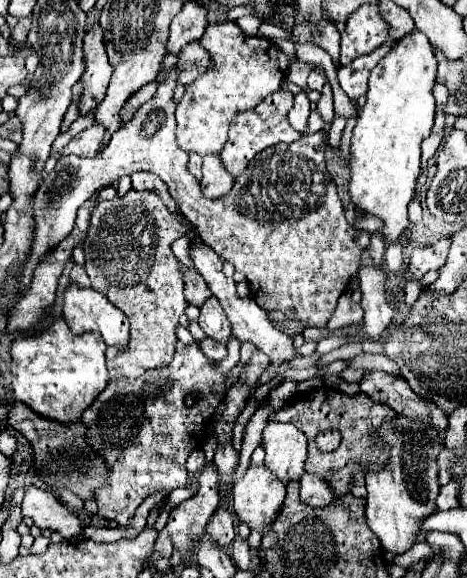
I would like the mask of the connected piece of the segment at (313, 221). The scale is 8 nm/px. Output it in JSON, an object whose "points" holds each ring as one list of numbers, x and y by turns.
{"points":[[174,69,162,83,158,83,158,89,156,89,154,97,136,111,136,115,134,115,132,121,128,121,128,123,124,123,124,127,120,127,122,133,116,131,116,133,112,135,110,143,100,151,98,157,94,157,94,159,82,159,82,157,76,157,76,155,64,155,64,157,58,157,56,167,54,167,48,175,44,175,42,183,38,185,38,191,34,193,34,199,32,199,32,211,34,211,34,241,32,241,32,247,30,247,32,253,28,253,28,259,26,259,26,261,22,263,22,267,20,267,20,289,22,289,22,291,20,291,20,295,16,297,16,301,22,299,24,293,28,291,28,287,32,285,32,277,34,277,32,273,34,273,34,269,38,267,38,263,44,261,44,257,46,257,60,241,64,241,64,239,70,235,70,231,74,229,76,211,78,211,78,207,80,207,84,201,88,201,94,193,98,193,98,191,114,185,114,183,116,183,120,177,124,177,124,175,130,175,130,173,134,173,134,171,150,171,150,173,156,173,156,175,168,185,168,191,170,191,170,195,172,195,172,199,176,201,176,205,178,205,178,209,182,211,182,215,184,215,184,217,192,223,192,227,198,231,200,239,202,239,208,247,212,247,222,261,232,263,232,265,236,267,236,271,240,271,240,273,246,275,246,279,248,279,248,283,250,283,252,299,254,299,262,309,266,309,266,311,280,309,282,313,286,313,288,319,300,319,300,321,304,321,308,327,326,327,328,319,332,317,332,313,334,313,334,309,336,309,338,297,346,291,350,279,352,279,352,277,356,275,356,271,358,271,358,265,360,265,360,249,368,245,370,233,368,233,368,231,356,231,356,229,346,221,346,217,344,217,344,209,342,209,340,197,338,197,338,193,336,193,336,185,334,185,330,173,326,171,326,163,324,163,324,135,318,131,318,133,314,133,314,135,302,135,302,137,300,137,298,141,294,141,294,143,278,143,278,145,274,145,274,147,264,149,262,153,258,153,258,155,250,161,250,165,242,171,242,175,238,175,238,177,234,179,234,187,232,187,232,191,230,191,228,195,218,197,218,199,208,199,208,197,204,197,202,191,200,191,200,181,186,169,188,153,184,153,184,151,178,147,178,143,176,143,176,117,174,117,174,111,176,111,174,87,176,87,176,83,178,83,178,69]]}

